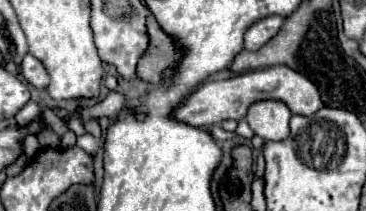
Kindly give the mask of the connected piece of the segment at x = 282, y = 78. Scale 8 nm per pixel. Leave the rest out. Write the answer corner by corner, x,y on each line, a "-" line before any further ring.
274,65
274,67
266,67
266,69
248,71
248,73
230,77
230,79
206,81
192,95
188,95
188,99
180,107
176,107
174,117
178,121
184,121
194,127
208,127
214,123
222,123
226,119
240,121
240,119
244,119
244,115
252,103
264,101
264,99
284,101
294,115
312,115
322,107
318,89
312,81
308,81
304,75
296,73
294,69
290,69
286,65

